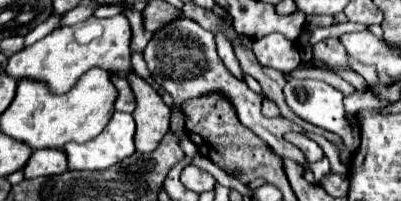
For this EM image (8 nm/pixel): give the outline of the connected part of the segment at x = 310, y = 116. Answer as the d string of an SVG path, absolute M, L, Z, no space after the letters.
M291 79L285 85L285 101L291 107L293 113L297 113L301 119L305 119L311 125L317 125L321 129L327 129L331 133L337 133L347 149L351 153L355 153L355 147L359 147L359 137L351 135L351 127L345 119L345 109L343 109L343 93L337 91L335 87L323 83L323 81L315 81L315 79Z

